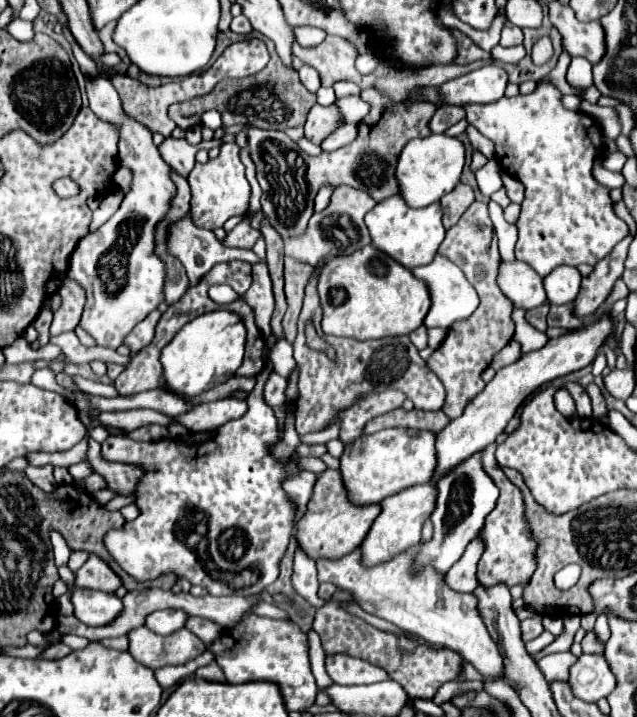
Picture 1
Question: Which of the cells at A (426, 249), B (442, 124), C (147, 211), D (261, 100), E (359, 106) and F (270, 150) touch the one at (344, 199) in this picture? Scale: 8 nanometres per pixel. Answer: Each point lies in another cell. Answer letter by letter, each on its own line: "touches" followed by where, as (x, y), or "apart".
A: touches (366, 224)
B: apart
C: apart
D: apart
E: apart
F: touches (358, 189)

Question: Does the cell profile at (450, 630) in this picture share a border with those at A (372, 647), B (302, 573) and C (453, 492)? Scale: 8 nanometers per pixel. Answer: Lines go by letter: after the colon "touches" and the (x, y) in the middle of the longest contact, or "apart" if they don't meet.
A: touches (456, 651)
B: touches (316, 571)
C: touches (426, 542)

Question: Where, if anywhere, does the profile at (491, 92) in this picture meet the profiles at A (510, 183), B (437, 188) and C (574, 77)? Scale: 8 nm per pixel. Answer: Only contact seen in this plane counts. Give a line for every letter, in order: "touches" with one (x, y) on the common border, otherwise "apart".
A: apart
B: apart
C: apart

